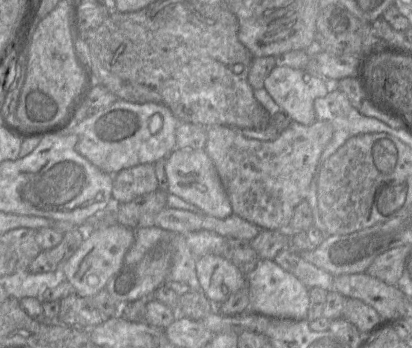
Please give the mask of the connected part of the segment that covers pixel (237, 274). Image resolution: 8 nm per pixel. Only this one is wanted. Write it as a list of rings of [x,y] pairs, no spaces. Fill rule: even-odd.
[[[212,253],[196,259],[196,274],[203,293],[214,305],[247,286],[246,276],[233,263]]]

